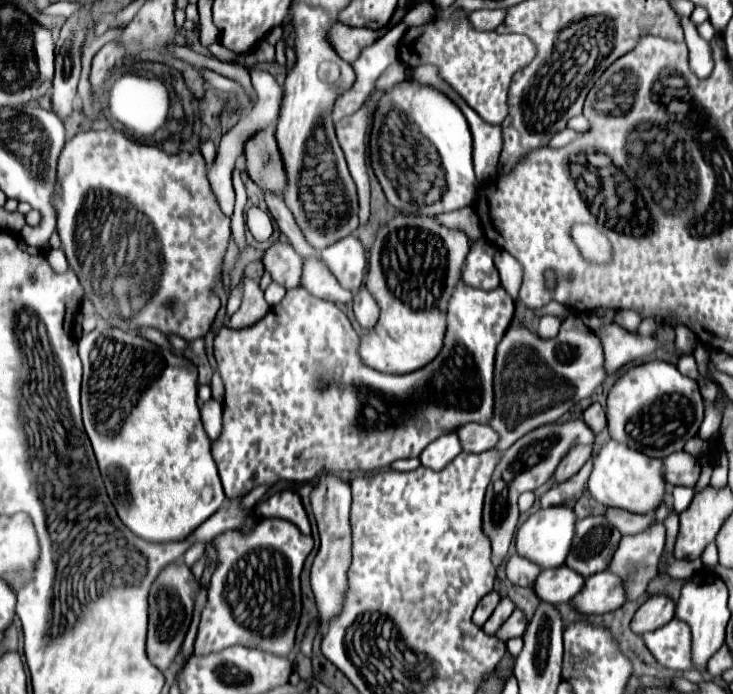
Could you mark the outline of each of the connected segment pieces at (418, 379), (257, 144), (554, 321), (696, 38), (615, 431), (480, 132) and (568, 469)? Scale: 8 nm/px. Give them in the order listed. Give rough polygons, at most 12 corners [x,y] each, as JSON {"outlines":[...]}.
{"outlines":[[[303,286],[223,326],[225,496],[371,472],[493,414],[503,286],[435,360],[365,366]],[[273,124],[245,142],[245,172],[283,196],[287,172]],[[541,316],[537,336],[551,340],[557,336],[561,318]],[[681,18],[689,68],[697,78],[711,76],[713,56],[689,18]],[[677,366],[629,368],[607,398],[613,440],[651,458],[697,436],[703,398]],[[457,92],[453,102],[473,134],[477,180],[497,176],[501,126],[483,122]],[[593,446],[571,448],[555,470],[565,482],[591,458]]]}

